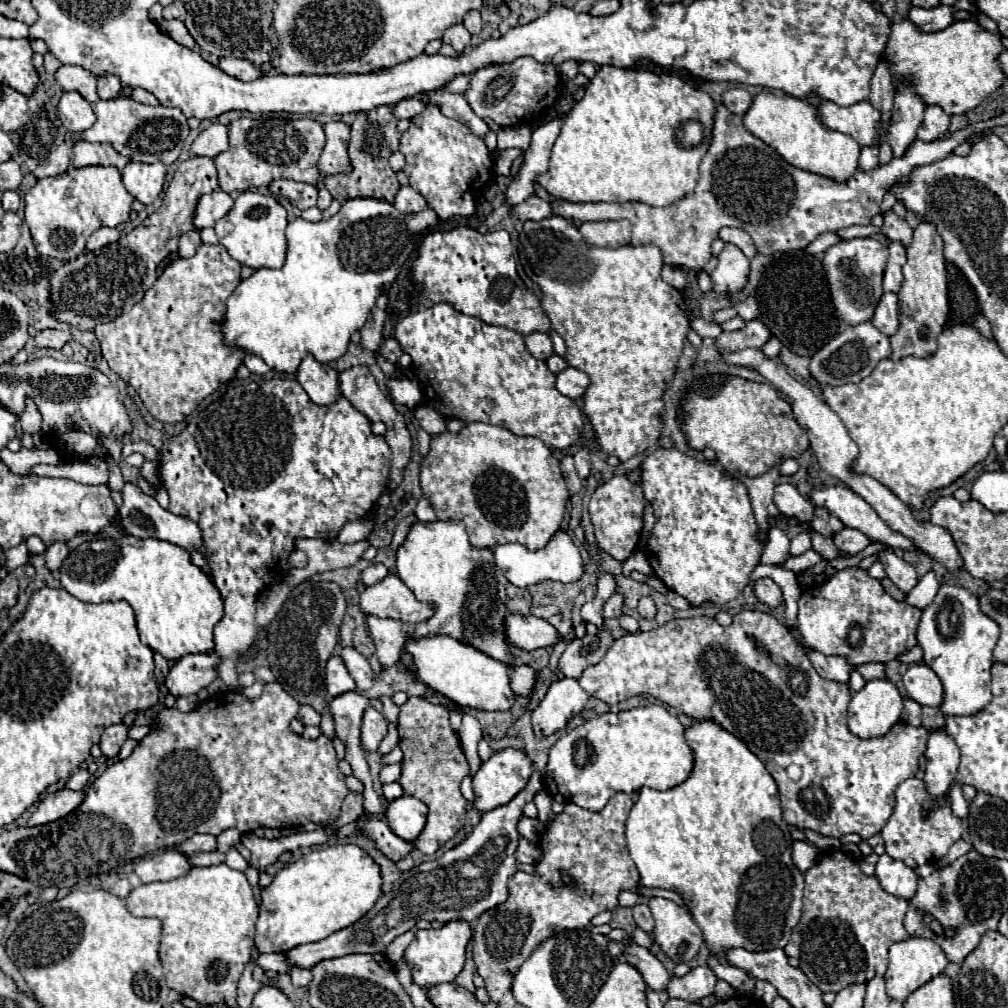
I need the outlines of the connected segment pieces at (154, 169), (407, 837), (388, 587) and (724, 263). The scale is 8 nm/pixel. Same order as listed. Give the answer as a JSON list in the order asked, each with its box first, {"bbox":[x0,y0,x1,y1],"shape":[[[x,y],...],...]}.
[{"bbox":[122,163,166,205],"shape":[[[128,163],[122,169],[122,181],[126,189],[144,205],[152,205],[160,195],[166,179],[164,163]]]},{"bbox":[386,795,428,841],"shape":[[[410,795],[398,797],[388,803],[386,807],[386,819],[390,829],[404,841],[414,841],[426,823],[428,807]]]},{"bbox":[360,575,434,625],"shape":[[[386,575],[380,583],[366,587],[360,595],[360,609],[366,615],[390,617],[410,625],[428,621],[434,615],[434,605],[418,601],[398,575]]]},{"bbox":[712,243,748,295],"shape":[[[726,243],[718,255],[718,267],[712,273],[712,289],[722,295],[738,293],[748,281],[748,271],[748,257],[732,243]]]}]

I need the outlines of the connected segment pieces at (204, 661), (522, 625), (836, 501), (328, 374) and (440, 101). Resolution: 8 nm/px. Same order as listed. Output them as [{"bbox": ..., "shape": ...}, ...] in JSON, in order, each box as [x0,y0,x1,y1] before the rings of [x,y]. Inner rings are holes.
[{"bbox":[166,653,218,697],"shape":[[[196,653],[178,659],[166,677],[166,687],[174,697],[194,695],[208,687],[218,675],[218,655]]]},{"bbox":[504,613,560,651],"shape":[[[508,613],[504,617],[504,631],[506,641],[522,651],[534,651],[538,647],[548,647],[560,641],[556,629],[534,615]]]},{"bbox":[810,485,916,551],"shape":[[[834,485],[834,487],[814,489],[810,493],[810,499],[814,501],[814,505],[826,507],[846,527],[858,529],[874,541],[880,541],[894,549],[904,549],[904,551],[916,549],[916,543],[912,539],[898,535],[898,531],[894,531],[886,521],[882,521],[878,513],[848,487]]]},{"bbox":[296,355,340,405],"shape":[[[306,355],[296,369],[296,381],[308,393],[308,397],[318,405],[330,405],[338,399],[340,389],[336,381],[336,371],[316,361],[314,355]]]},{"bbox":[420,87,488,137],"shape":[[[438,87],[438,89],[422,93],[420,101],[436,105],[446,117],[452,117],[452,119],[468,125],[468,129],[478,137],[484,137],[488,131],[486,123],[474,115],[468,101],[460,93],[450,93],[446,87]]]}]

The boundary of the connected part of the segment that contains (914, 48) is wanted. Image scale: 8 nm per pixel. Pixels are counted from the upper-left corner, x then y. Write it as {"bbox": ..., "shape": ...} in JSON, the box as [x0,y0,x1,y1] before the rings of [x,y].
{"bbox":[886,21,1006,115],"shape":[[[912,21],[892,23],[886,59],[892,63],[894,81],[912,77],[916,93],[926,105],[940,105],[948,115],[960,115],[978,107],[992,91],[1004,85],[1006,75],[998,63],[1004,45],[1000,35],[986,31],[976,21],[954,21],[944,31],[924,33]]]}

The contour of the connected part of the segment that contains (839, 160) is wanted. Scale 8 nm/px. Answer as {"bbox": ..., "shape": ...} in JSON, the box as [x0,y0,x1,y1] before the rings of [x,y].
{"bbox":[744,93,860,181],"shape":[[[760,93],[752,99],[752,105],[744,115],[744,127],[798,169],[814,171],[834,181],[846,181],[858,169],[860,145],[850,135],[826,127],[818,115],[818,109],[806,99]]]}

